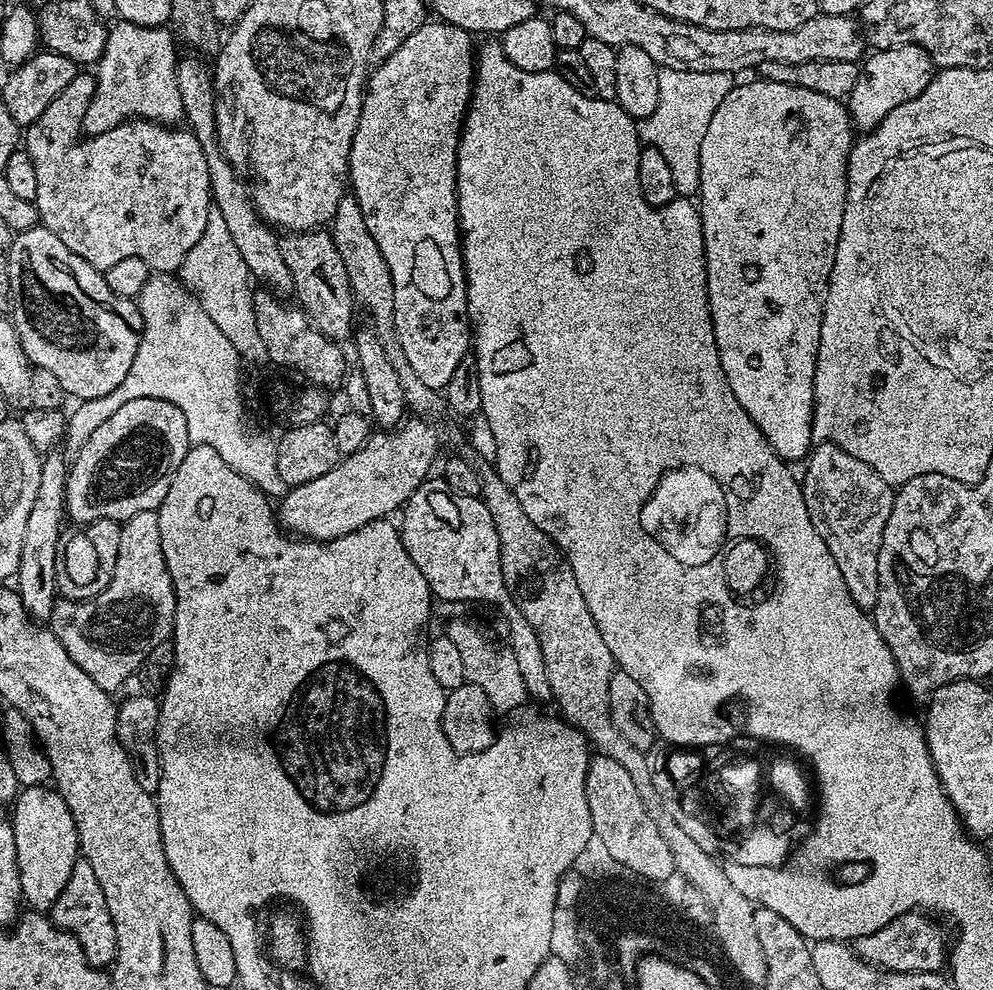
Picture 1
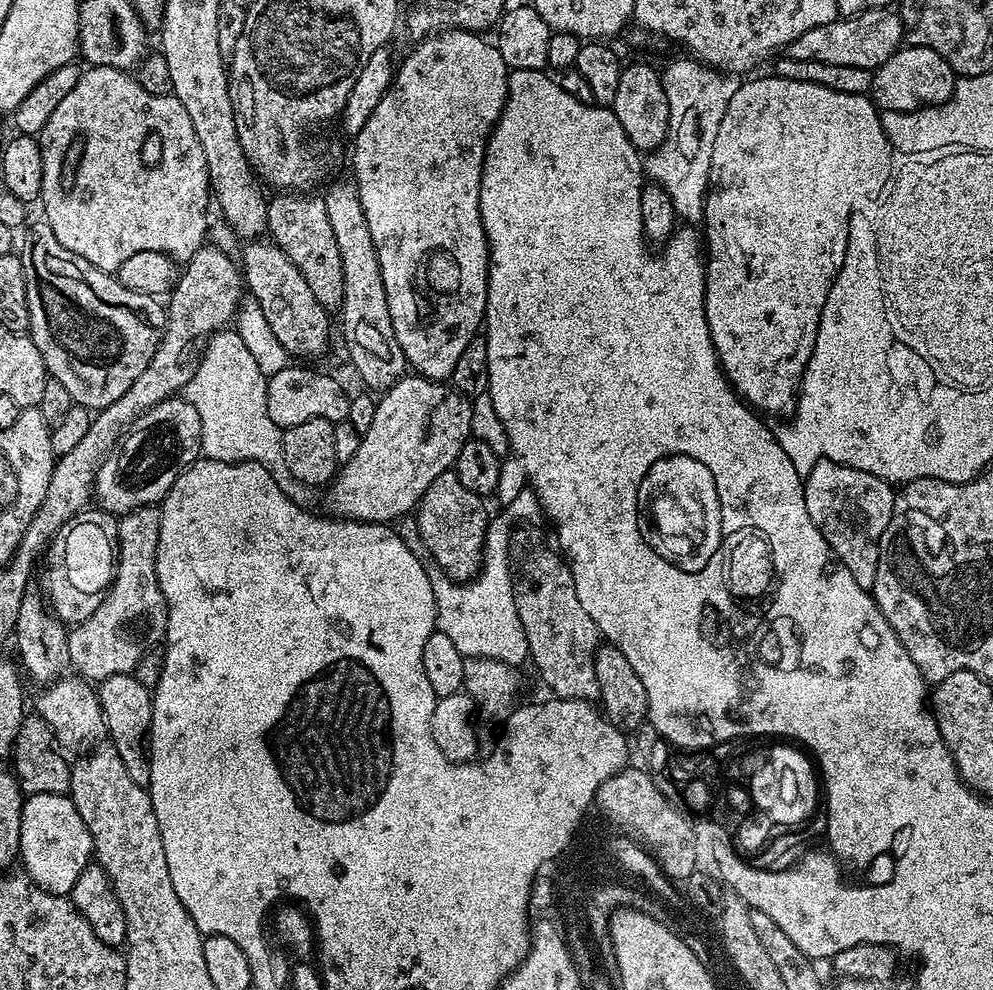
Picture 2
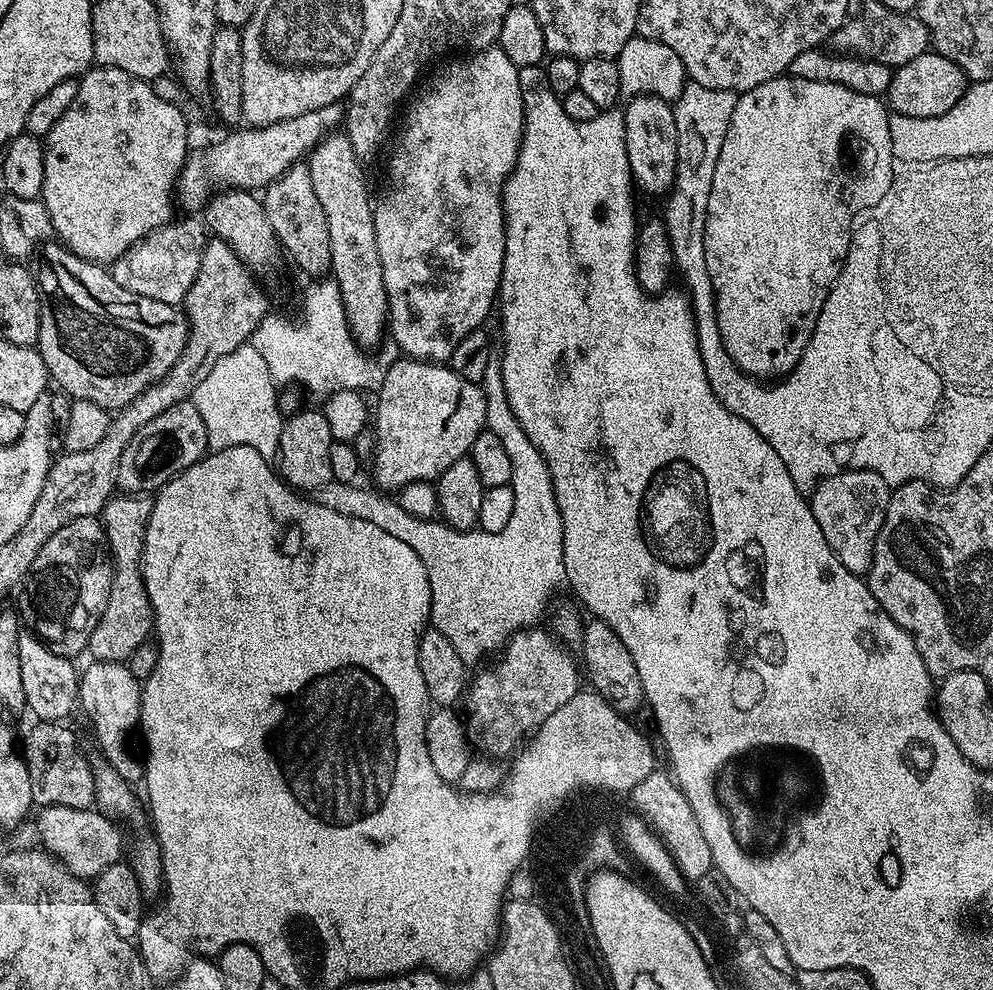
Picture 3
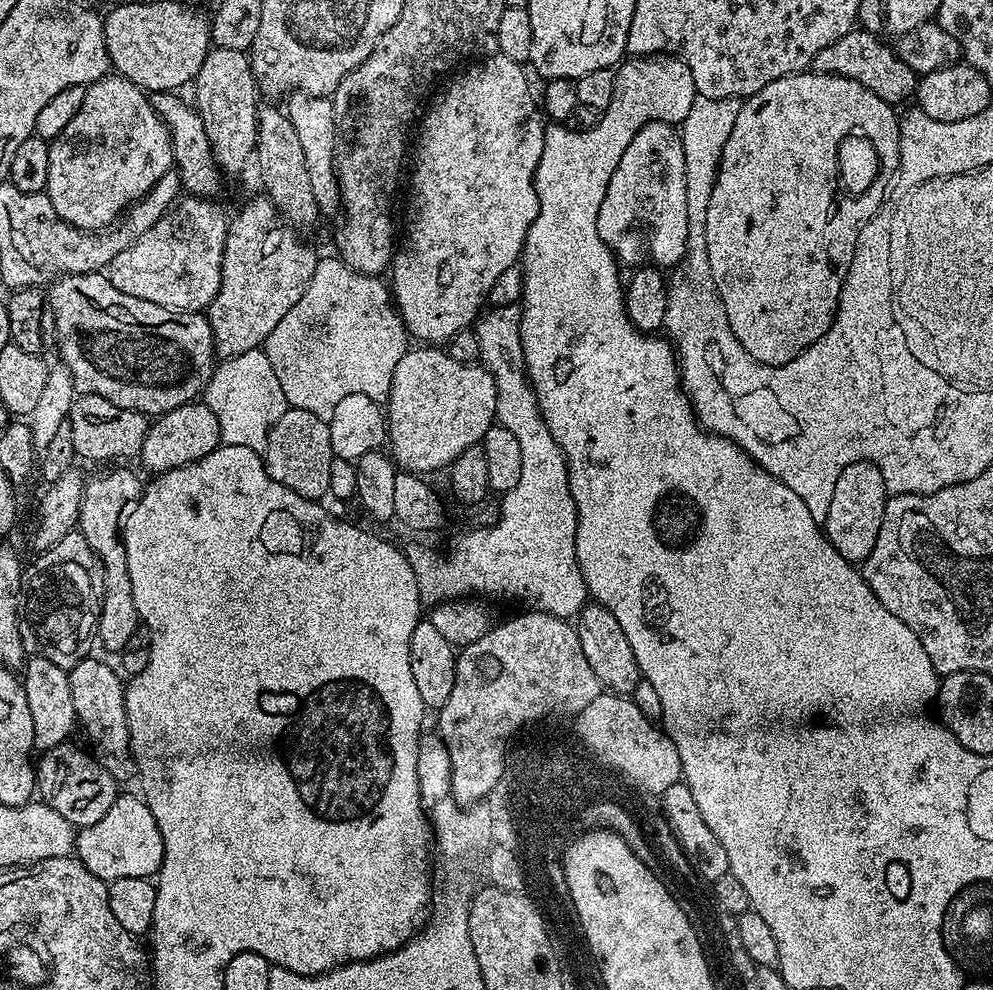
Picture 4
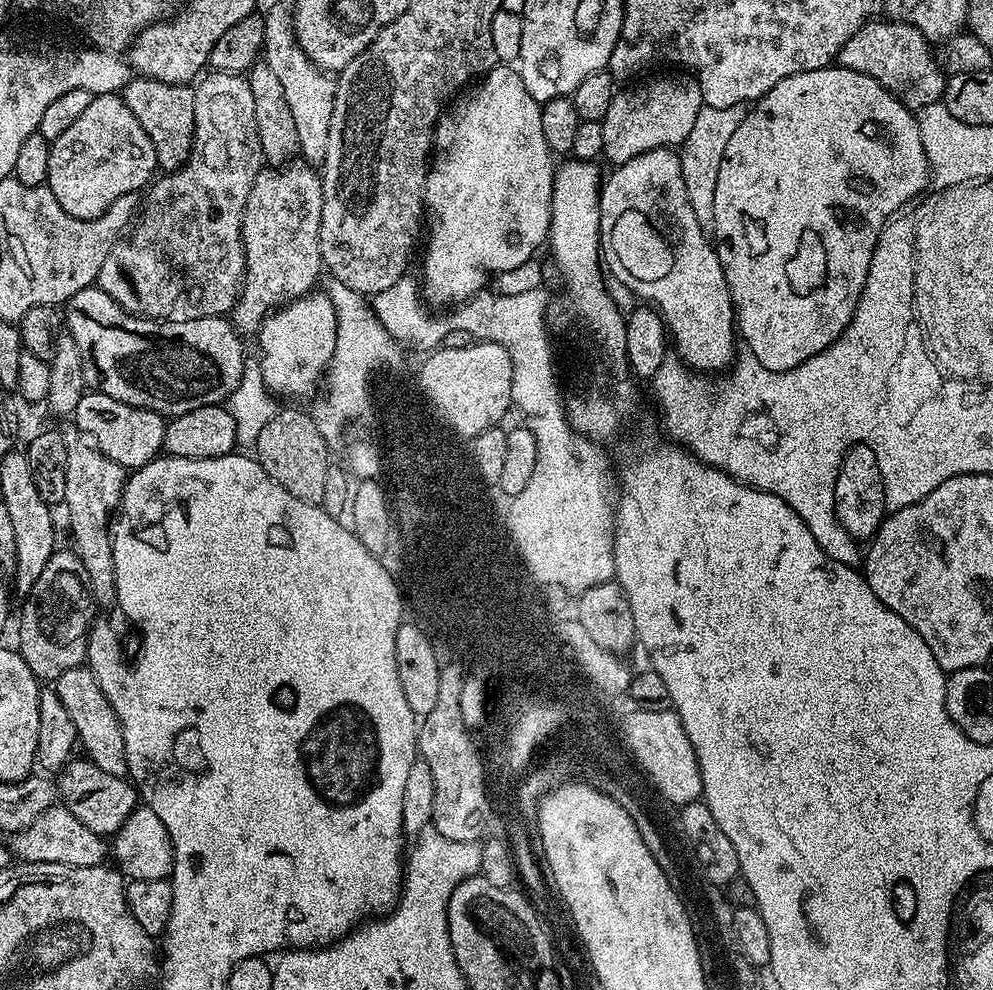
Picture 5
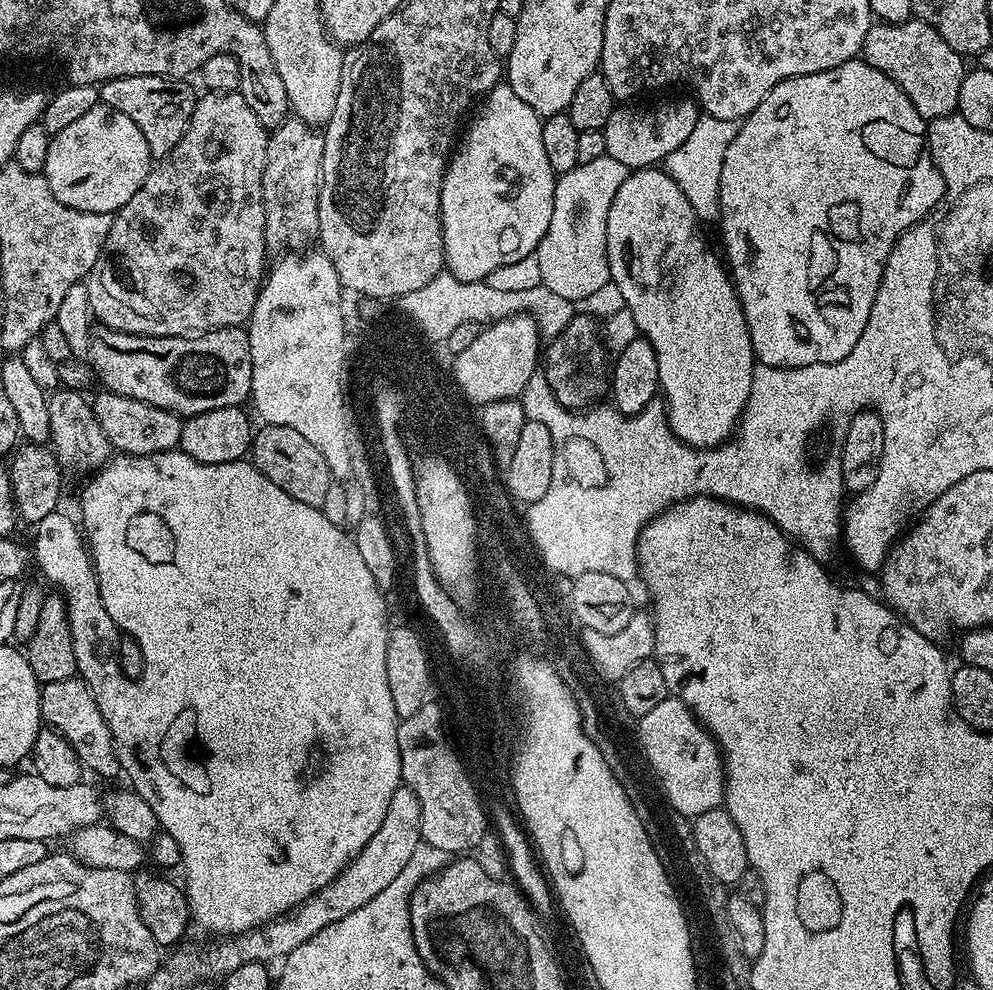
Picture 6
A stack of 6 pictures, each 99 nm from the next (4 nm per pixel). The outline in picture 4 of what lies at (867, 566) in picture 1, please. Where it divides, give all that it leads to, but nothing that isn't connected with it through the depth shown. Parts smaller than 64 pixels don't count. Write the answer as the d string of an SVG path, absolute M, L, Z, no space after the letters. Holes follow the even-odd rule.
M859 460L842 474L838 474L838 482L832 487L830 506L826 510L826 518L822 521L822 531L829 542L842 554L842 558L853 562L863 562L874 550L874 542L878 542L878 530L882 526L882 514L886 499L886 481L876 464L869 460Z

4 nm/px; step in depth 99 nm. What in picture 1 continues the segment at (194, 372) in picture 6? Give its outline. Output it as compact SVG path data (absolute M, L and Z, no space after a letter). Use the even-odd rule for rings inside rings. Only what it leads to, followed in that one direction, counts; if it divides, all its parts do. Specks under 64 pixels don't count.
M43 226L17 232L6 253L10 270L10 319L18 330L22 350L33 368L50 370L62 385L65 397L73 401L93 400L110 394L122 386L122 378L130 374L134 354L138 354L142 314L135 299L127 300L106 286L103 271L78 258L74 250L66 250L62 238Z

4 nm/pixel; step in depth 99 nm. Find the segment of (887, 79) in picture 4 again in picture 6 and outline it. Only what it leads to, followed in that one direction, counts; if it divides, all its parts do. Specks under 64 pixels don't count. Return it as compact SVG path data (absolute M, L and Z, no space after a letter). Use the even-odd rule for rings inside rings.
M909 18L899 24L873 23L862 42L860 56L900 87L902 94L914 102L925 122L951 116L957 111L958 94L966 71L965 57L959 56L950 42L946 42L946 38L924 20Z

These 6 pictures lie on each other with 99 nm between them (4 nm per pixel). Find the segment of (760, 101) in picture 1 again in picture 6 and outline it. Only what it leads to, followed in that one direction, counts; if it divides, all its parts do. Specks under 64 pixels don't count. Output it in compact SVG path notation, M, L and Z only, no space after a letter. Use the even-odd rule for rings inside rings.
M857 58L834 70L778 82L778 86L774 86L774 90L770 90L770 94L766 94L766 98L758 102L756 109L744 117L734 142L730 142L730 150L726 150L720 183L718 227L724 235L723 255L726 257L730 279L736 285L736 297L744 311L746 326L750 330L753 357L771 368L801 368L811 364L842 362L842 358L846 358L846 354L854 350L858 338L862 338L862 330L866 330L866 322L870 318L870 310L882 282L884 267L896 239L907 228L913 228L918 221L929 215L945 196L944 178L936 169L928 149L928 125L922 114L918 114L914 102L910 102L910 98L902 94L900 87L886 78L886 74L882 74L882 70L874 70L874 66L870 66L863 58Z

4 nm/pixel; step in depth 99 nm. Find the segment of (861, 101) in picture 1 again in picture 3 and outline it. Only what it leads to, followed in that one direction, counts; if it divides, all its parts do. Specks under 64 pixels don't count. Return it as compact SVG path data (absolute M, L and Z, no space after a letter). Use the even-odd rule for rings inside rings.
M929 50L893 71L886 93L886 104L898 116L934 118L950 111L962 98L965 87L966 77L963 70L941 52Z

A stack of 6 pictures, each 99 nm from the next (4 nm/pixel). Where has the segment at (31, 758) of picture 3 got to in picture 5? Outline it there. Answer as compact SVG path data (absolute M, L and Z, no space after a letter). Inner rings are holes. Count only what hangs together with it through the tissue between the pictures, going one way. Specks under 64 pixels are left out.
M87 758L69 760L55 773L54 787L59 803L74 814L82 826L105 838L112 838L138 807L137 789L125 777L106 774L106 770L98 770L98 766Z

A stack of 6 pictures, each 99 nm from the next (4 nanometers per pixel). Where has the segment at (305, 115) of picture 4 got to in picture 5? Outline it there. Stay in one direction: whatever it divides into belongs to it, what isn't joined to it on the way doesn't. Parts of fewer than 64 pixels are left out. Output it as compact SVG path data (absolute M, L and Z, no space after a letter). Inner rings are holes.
M287 3L276 4L263 13L264 47L262 60L274 70L282 90L286 90L286 103L294 117L294 130L298 130L298 152L309 165L323 165L326 142L330 142L330 118L334 114L336 80L311 60L296 41L292 25L292 9Z

